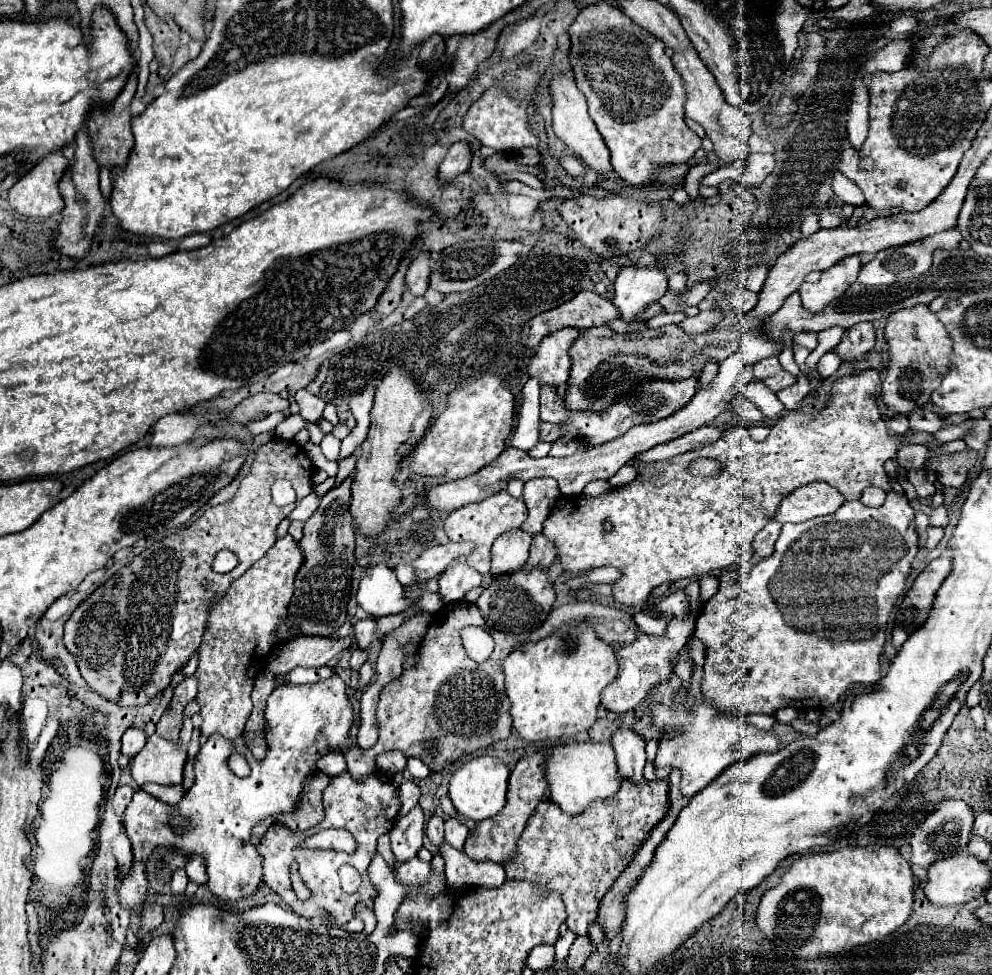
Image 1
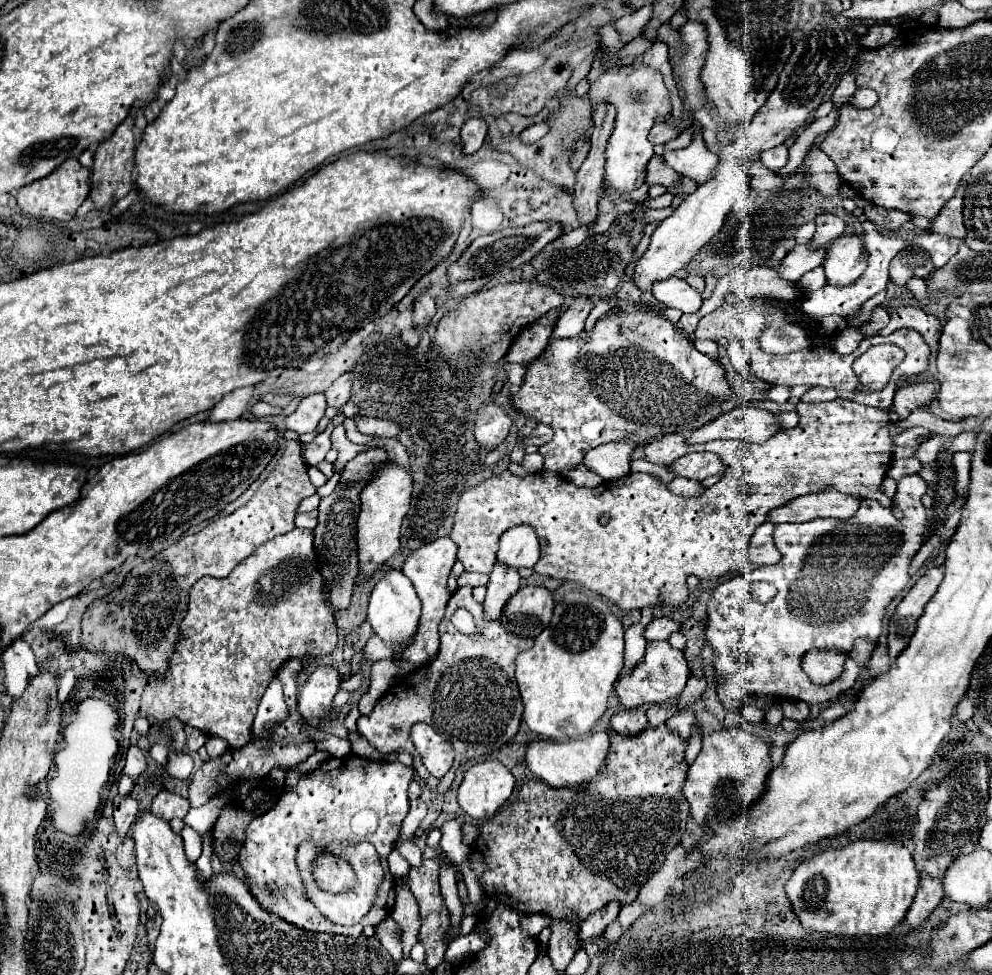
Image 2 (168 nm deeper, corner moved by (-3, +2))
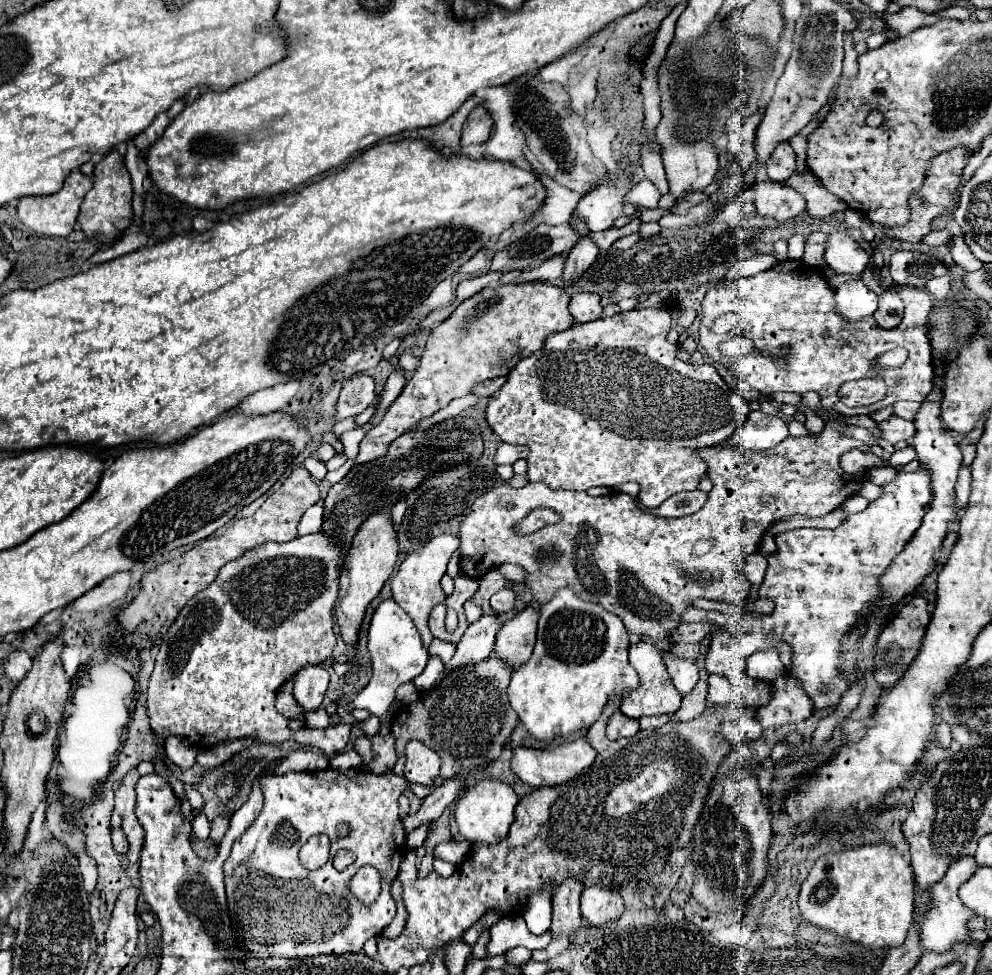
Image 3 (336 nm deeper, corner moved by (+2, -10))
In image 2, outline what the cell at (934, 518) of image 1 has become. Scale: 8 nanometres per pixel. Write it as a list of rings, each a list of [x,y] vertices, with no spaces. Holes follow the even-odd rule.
[[[955,453],[953,463],[955,463],[955,469],[957,469],[957,495],[967,495],[971,453]]]

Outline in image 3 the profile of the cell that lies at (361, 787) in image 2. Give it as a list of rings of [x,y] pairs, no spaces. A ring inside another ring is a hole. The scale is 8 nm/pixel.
[[[324,769],[324,771],[284,773],[280,777],[268,775],[268,777],[262,777],[260,785],[264,791],[264,809],[256,817],[256,821],[250,825],[250,829],[234,841],[232,853],[224,863],[228,909],[244,947],[252,951],[254,955],[308,957],[308,955],[320,955],[320,953],[340,955],[340,953],[360,951],[368,939],[380,933],[388,939],[396,939],[404,931],[408,921],[408,913],[402,901],[402,887],[400,887],[400,881],[394,879],[398,873],[398,865],[402,861],[400,853],[406,853],[406,831],[398,817],[398,797],[408,787],[408,781],[394,773],[372,775],[360,769],[346,769],[346,771]],[[340,819],[346,819],[346,825],[350,827],[346,837],[338,835],[338,823],[334,821],[340,821]],[[318,833],[330,833],[330,841],[332,841],[330,859],[320,869],[310,871],[300,865],[298,851],[304,845],[304,841],[308,841],[312,835],[318,835]],[[362,865],[372,865],[382,875],[382,891],[376,903],[372,903],[372,907],[360,907],[356,899],[352,899],[350,895],[344,895],[344,887],[348,885],[348,879]]]

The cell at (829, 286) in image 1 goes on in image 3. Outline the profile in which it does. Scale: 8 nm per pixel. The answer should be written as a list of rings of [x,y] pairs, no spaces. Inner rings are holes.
[[[834,233],[826,241],[824,259],[836,275],[860,275],[870,257],[850,235]]]

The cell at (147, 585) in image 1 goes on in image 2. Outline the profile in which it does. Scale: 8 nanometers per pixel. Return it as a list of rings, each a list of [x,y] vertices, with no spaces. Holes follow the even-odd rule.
[[[287,441],[287,451],[279,459],[275,471],[257,489],[257,493],[253,495],[253,499],[247,505],[243,505],[241,509],[237,509],[231,515],[219,517],[217,521],[213,521],[205,529],[201,529],[199,533],[183,537],[179,543],[175,543],[175,545],[167,547],[165,551],[161,551],[161,555],[141,563],[139,567],[135,567],[127,575],[125,585],[121,585],[119,589],[115,589],[107,597],[103,597],[99,601],[93,601],[87,607],[85,615],[83,615],[83,641],[81,641],[81,645],[91,649],[91,651],[109,651],[109,653],[117,651],[117,653],[123,653],[133,661],[135,667],[147,671],[149,675],[163,675],[169,667],[169,655],[173,655],[177,635],[179,635],[179,623],[185,617],[189,591],[195,585],[195,581],[199,581],[205,575],[211,575],[211,577],[229,575],[235,569],[235,565],[238,565],[245,557],[249,557],[261,543],[265,543],[265,541],[269,541],[277,535],[293,531],[295,529],[293,521],[295,521],[299,503],[317,493],[317,487],[309,481],[307,469],[309,469],[309,465],[303,459],[301,443]]]

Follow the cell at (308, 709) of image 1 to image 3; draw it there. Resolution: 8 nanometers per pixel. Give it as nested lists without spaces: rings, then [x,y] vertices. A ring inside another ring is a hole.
[[[304,667],[294,675],[294,699],[304,711],[316,711],[328,689],[328,671],[316,667]]]

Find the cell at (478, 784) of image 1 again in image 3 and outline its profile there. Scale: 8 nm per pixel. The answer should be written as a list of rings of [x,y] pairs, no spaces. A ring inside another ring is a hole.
[[[482,779],[474,787],[470,787],[456,803],[454,819],[456,819],[458,831],[462,833],[464,839],[468,839],[472,843],[476,843],[476,841],[498,843],[508,833],[508,827],[514,819],[516,803],[518,803],[518,797],[510,785],[496,781],[496,779]]]

